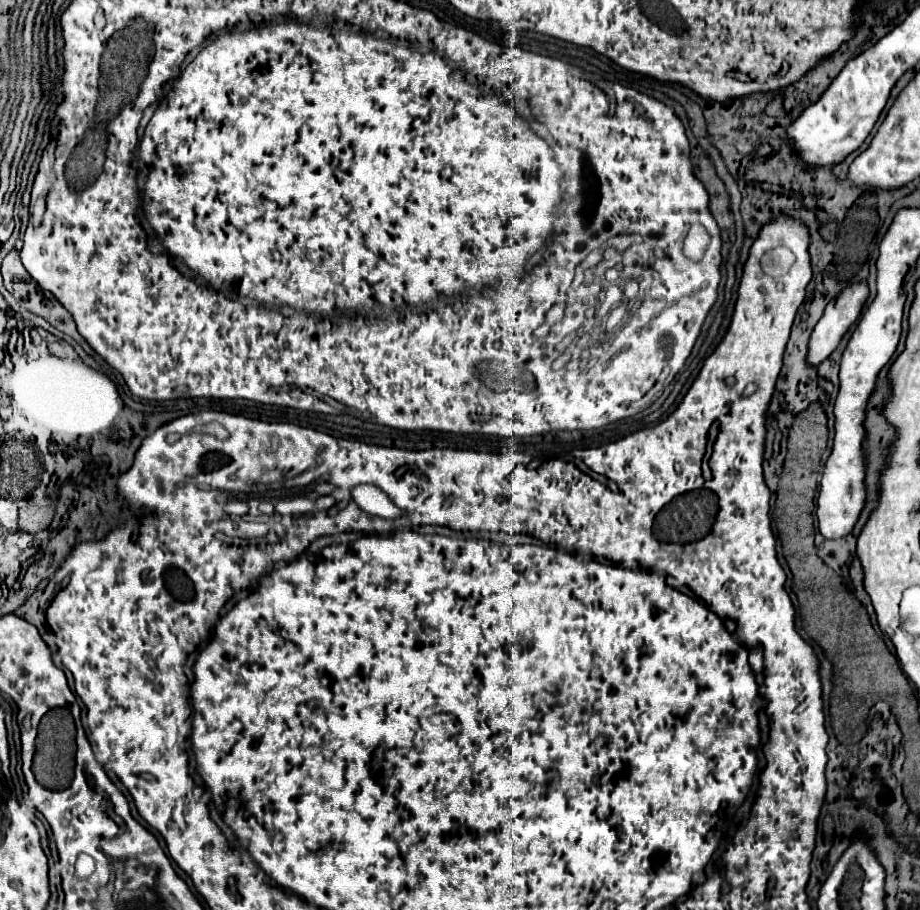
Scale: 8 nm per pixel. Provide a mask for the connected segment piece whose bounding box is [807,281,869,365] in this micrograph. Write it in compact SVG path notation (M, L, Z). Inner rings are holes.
M859 281L845 287L833 301L829 301L809 341L809 355L807 355L809 363L819 365L823 359L829 357L829 353L837 349L841 337L857 321L867 297L869 297L867 281Z

